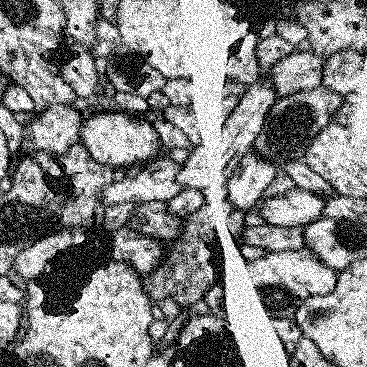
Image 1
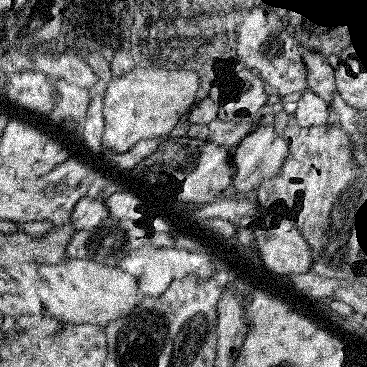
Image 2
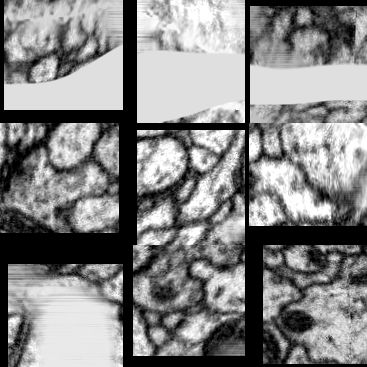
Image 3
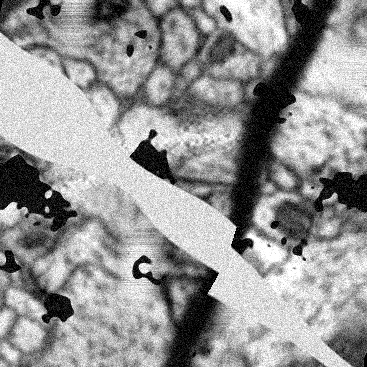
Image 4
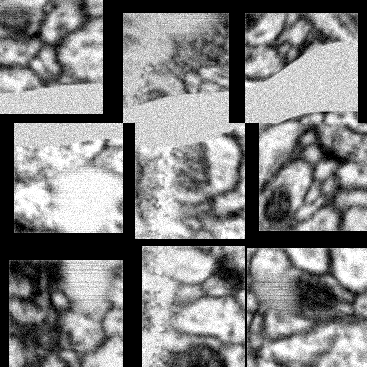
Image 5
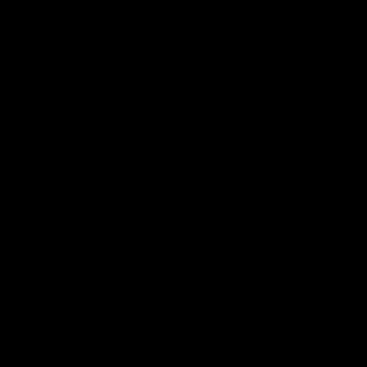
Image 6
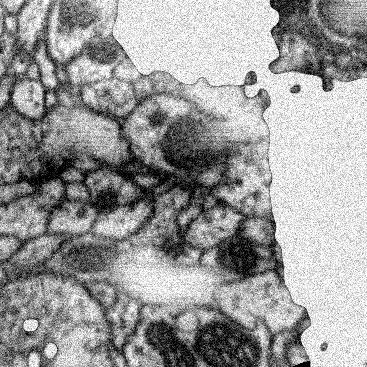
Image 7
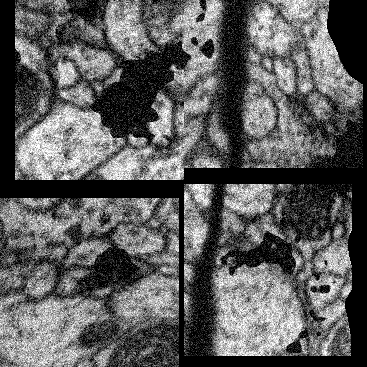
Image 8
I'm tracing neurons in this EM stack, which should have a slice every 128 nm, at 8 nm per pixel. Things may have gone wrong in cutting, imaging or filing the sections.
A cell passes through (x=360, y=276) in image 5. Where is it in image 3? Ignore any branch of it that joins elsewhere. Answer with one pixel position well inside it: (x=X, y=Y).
(x=90, y=214)

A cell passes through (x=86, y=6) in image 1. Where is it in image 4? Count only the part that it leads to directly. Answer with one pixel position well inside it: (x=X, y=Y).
(x=180, y=45)

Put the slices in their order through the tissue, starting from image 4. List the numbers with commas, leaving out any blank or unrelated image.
4, 1, 3, 8, 2, 7, 5

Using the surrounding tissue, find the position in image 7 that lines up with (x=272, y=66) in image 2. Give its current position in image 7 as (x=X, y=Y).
(x=72, y=33)

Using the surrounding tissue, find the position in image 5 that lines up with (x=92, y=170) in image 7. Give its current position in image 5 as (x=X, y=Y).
(x=288, y=180)

